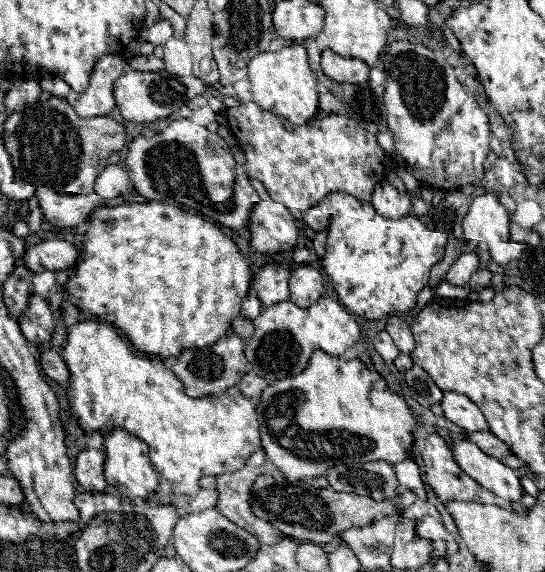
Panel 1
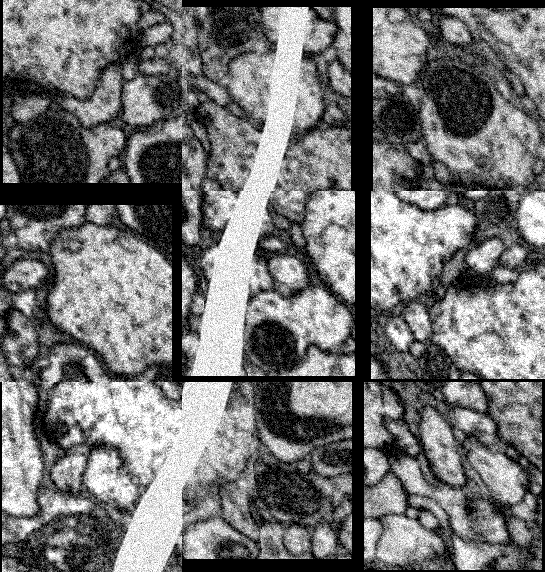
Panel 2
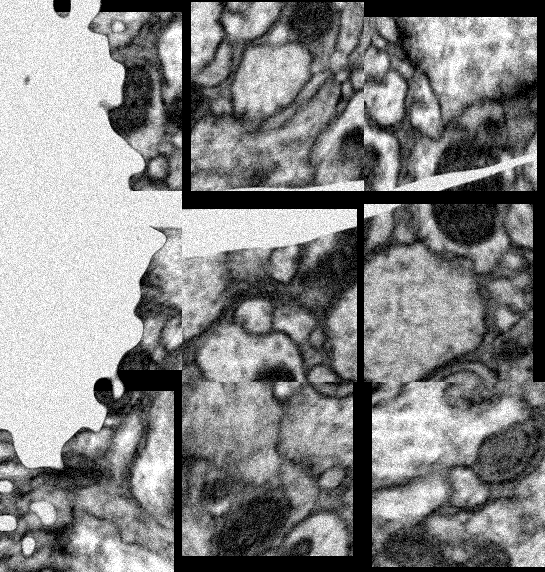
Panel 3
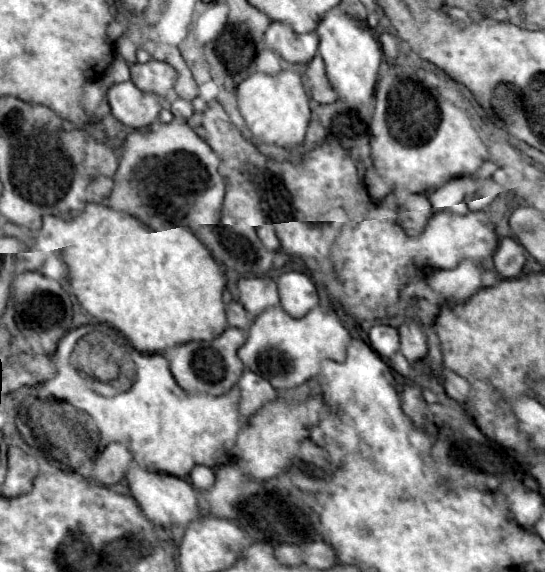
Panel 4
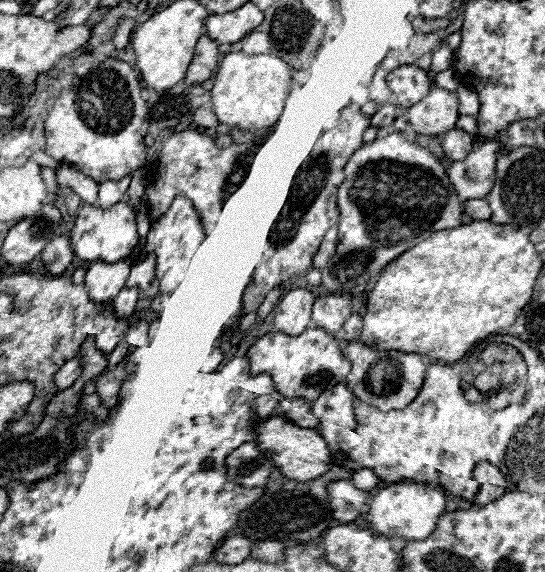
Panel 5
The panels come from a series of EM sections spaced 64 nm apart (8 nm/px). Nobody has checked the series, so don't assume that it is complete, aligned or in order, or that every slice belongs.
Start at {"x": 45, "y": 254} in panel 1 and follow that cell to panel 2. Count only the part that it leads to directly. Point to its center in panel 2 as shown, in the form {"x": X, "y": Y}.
{"x": 25, "y": 275}

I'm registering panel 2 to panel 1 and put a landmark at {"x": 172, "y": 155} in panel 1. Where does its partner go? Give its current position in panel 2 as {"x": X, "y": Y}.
{"x": 165, "y": 159}

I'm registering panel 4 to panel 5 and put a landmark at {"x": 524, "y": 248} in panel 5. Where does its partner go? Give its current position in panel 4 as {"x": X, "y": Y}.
{"x": 45, "y": 234}

